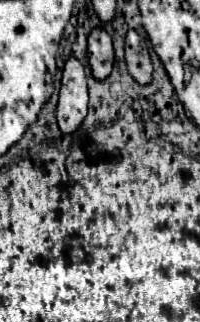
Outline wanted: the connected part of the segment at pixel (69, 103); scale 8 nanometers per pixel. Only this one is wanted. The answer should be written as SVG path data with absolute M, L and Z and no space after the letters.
M69 58L63 68L59 104L57 104L57 124L63 134L75 132L87 116L87 80L83 64L77 58Z

